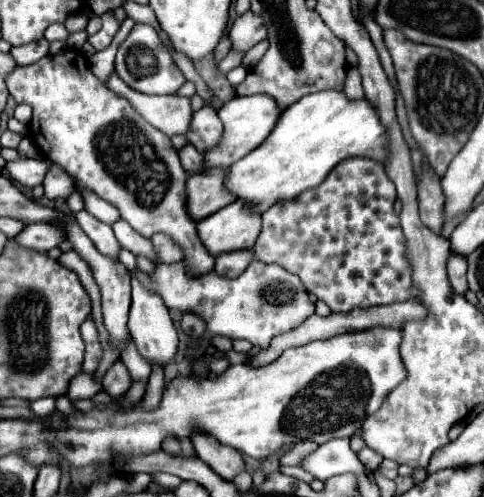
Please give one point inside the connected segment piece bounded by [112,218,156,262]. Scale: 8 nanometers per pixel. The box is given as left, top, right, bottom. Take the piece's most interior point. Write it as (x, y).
(131, 240)

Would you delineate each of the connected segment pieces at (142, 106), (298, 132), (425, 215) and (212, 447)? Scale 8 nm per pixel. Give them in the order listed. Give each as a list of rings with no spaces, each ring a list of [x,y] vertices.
[[[116,74],[106,84],[116,94],[128,98],[128,102],[146,118],[152,126],[156,126],[160,132],[174,136],[174,134],[186,134],[190,118],[192,118],[192,106],[190,98],[186,96],[148,96],[140,94],[132,88],[128,88]]]
[[[324,90],[300,98],[284,110],[268,138],[228,168],[224,186],[244,202],[246,210],[262,214],[276,202],[292,200],[302,190],[318,186],[338,162],[352,156],[382,162],[386,158],[386,130],[368,100],[352,102],[344,92]]]
[[[422,162],[422,170],[418,176],[418,204],[420,204],[420,220],[436,234],[442,230],[442,204],[444,194],[440,188],[438,174]]]
[[[196,430],[190,440],[194,444],[196,454],[222,478],[232,480],[234,474],[244,468],[242,456],[234,448],[222,446],[216,438],[210,438],[210,434],[202,434],[202,430]]]

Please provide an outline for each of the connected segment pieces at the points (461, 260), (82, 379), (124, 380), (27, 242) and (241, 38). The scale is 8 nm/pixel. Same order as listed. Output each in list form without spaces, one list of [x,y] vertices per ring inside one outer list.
[[[450,252],[450,256],[448,256],[448,278],[450,278],[450,284],[454,286],[454,290],[458,294],[464,294],[468,290],[468,284],[466,284],[466,258],[464,256]]]
[[[76,374],[70,382],[70,388],[68,388],[68,400],[70,402],[76,402],[76,400],[84,400],[84,398],[92,398],[100,392],[100,386],[98,382],[94,382],[94,376],[92,374]]]
[[[114,364],[114,376],[104,376],[102,384],[110,392],[112,398],[120,398],[132,384],[128,370],[122,364]]]
[[[30,224],[14,240],[18,244],[22,244],[22,248],[28,248],[34,252],[48,252],[50,248],[58,246],[62,242],[62,238],[64,238],[64,234],[58,226]]]
[[[246,12],[244,16],[238,16],[232,28],[228,30],[228,38],[232,40],[232,50],[246,54],[254,44],[266,38],[266,28],[262,26],[262,18]]]

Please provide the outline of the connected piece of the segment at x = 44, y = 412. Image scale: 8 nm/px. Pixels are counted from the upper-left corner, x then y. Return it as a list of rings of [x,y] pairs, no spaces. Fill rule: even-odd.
[[[48,396],[48,398],[42,398],[42,400],[34,400],[30,404],[30,408],[32,408],[32,412],[36,416],[48,416],[50,412],[56,410],[56,398],[54,396]]]

